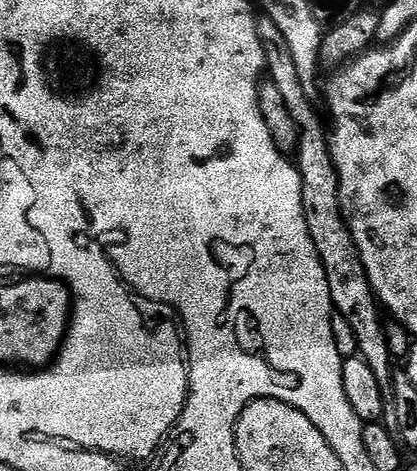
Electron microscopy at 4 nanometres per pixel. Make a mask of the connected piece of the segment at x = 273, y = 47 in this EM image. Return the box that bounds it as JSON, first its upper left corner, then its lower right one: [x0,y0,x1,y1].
[258,16,396,388]

